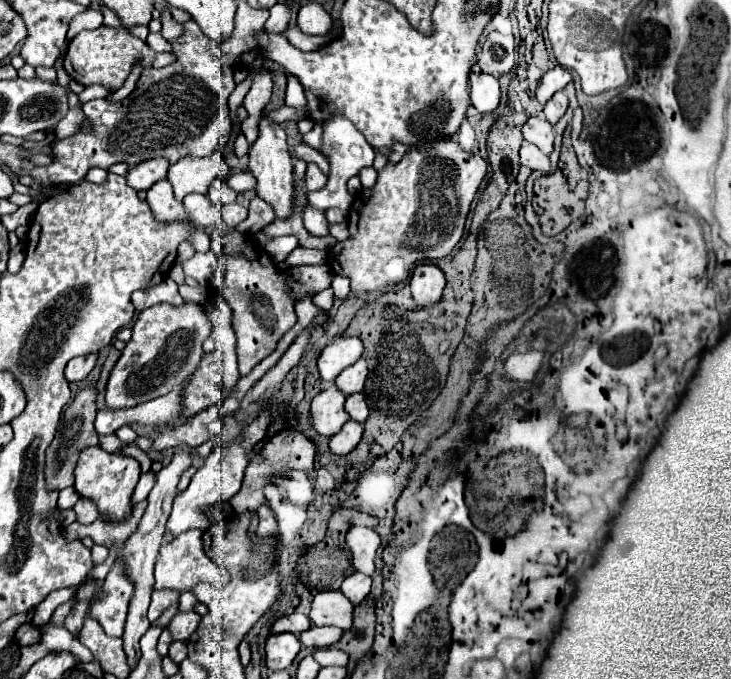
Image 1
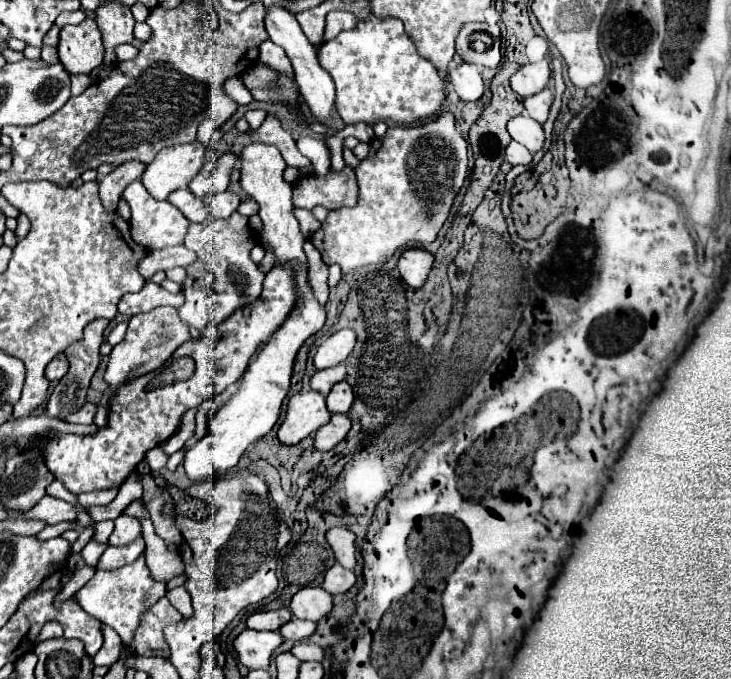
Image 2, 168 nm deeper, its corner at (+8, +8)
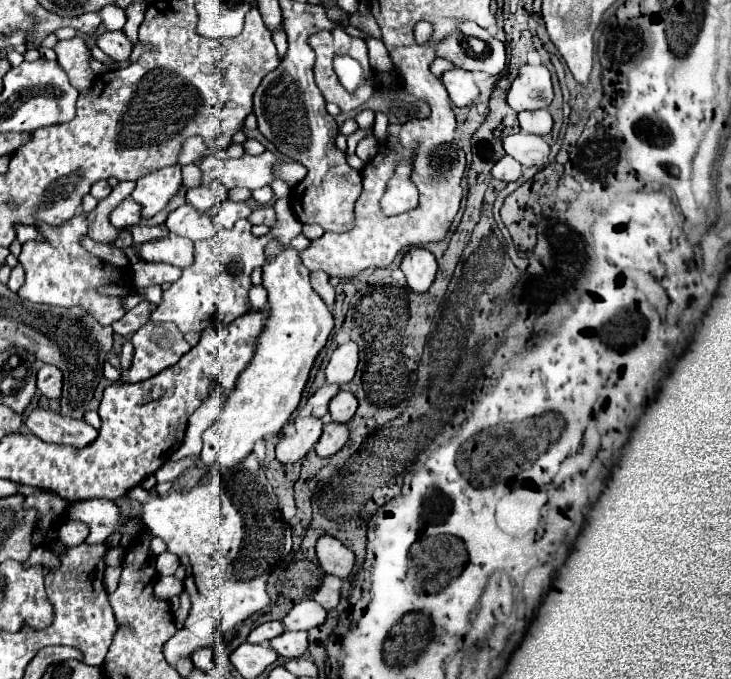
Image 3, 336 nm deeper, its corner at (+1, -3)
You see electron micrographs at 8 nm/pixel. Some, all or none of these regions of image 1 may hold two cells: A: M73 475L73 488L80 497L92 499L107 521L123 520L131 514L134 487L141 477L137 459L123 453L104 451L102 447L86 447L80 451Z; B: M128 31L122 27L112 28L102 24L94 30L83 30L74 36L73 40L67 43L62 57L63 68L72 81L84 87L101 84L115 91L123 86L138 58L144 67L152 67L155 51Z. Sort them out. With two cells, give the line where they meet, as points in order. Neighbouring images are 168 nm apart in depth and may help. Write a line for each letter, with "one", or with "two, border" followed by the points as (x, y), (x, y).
A: one
B: one

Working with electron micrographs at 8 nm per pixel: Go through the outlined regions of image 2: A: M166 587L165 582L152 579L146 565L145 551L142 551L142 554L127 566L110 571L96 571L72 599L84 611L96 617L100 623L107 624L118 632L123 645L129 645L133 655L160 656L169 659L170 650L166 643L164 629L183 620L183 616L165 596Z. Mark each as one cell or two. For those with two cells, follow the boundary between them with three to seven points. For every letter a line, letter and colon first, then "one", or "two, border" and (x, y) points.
A: two, border (164, 595), (141, 617), (130, 645)

